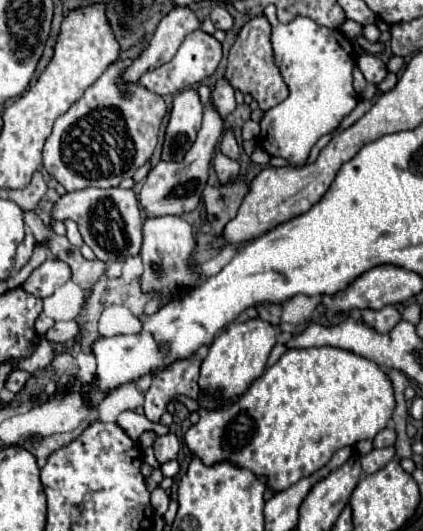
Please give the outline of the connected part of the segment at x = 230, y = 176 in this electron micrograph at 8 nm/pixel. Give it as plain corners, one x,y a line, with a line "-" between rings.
223,152
215,154
213,168
215,168
215,172
217,172
217,176
219,176
219,180
223,184
227,184
227,182
231,182
231,180
235,180
239,176
239,164
235,160
227,158

